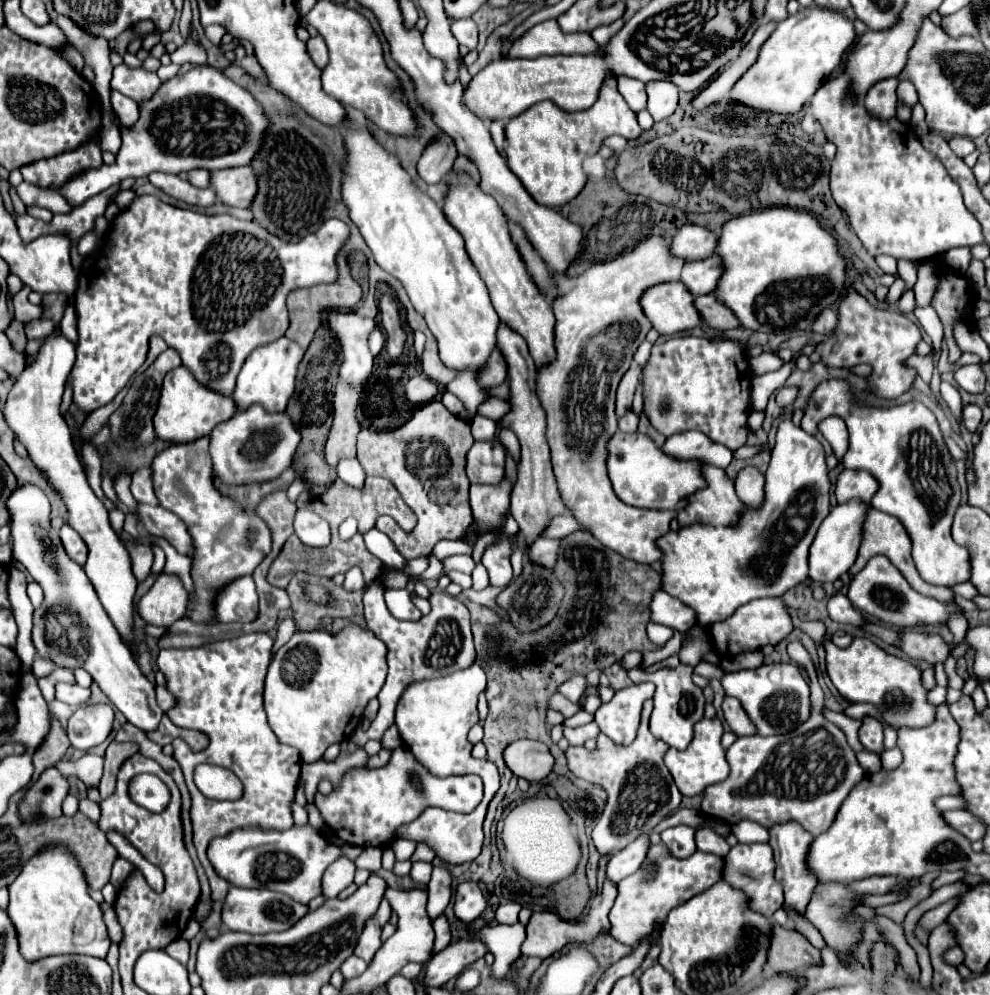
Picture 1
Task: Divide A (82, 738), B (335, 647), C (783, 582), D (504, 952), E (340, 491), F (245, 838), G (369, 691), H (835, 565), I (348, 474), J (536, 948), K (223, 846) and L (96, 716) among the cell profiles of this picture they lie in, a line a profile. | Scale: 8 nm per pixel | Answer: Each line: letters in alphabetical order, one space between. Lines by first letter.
A L
B G
C
D
E
F K
H
I
J

